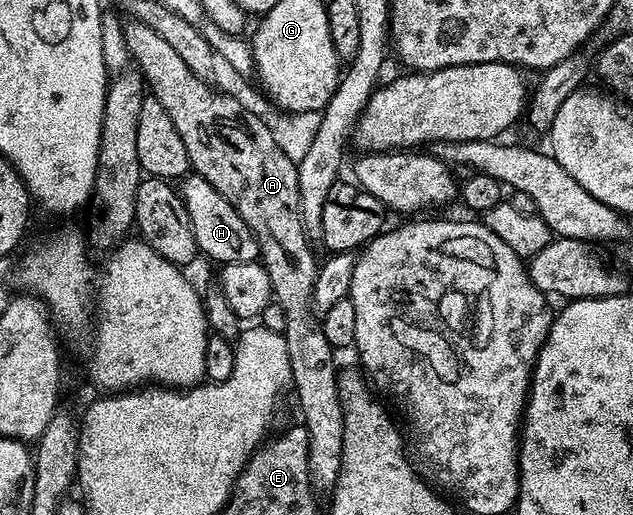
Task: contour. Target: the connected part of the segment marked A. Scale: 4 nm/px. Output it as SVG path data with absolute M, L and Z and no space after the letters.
M135 20L123 23L124 48L129 59L132 58L135 69L144 79L147 93L166 108L170 120L174 120L174 128L178 128L178 136L182 136L182 144L186 144L188 161L195 173L202 175L225 200L234 207L238 216L246 220L250 232L256 237L260 249L259 261L263 262L266 272L270 276L272 297L278 304L282 304L282 312L286 312L286 328L284 339L288 345L290 356L290 372L292 373L291 389L296 390L296 402L304 413L302 425L310 436L310 480L312 489L317 495L324 496L336 489L336 481L340 475L342 464L342 444L344 443L344 409L340 403L340 383L338 381L338 366L332 363L334 351L330 344L326 344L326 336L318 328L317 319L312 309L312 293L316 280L318 257L308 240L308 233L304 230L300 215L300 201L298 200L298 172L296 163L274 144L270 131L262 122L255 109L247 110L236 98L215 90L205 79L200 78L186 63L182 56L154 32L146 24Z

